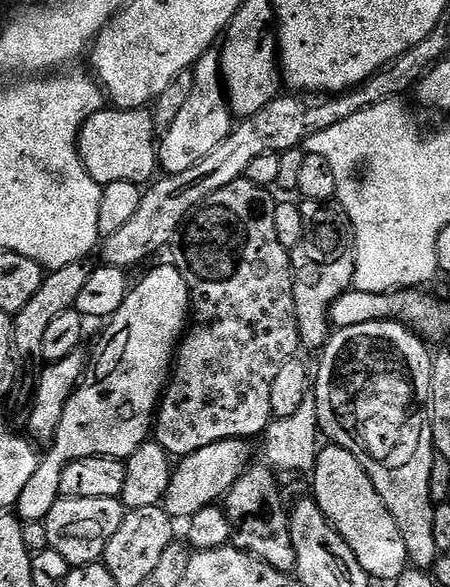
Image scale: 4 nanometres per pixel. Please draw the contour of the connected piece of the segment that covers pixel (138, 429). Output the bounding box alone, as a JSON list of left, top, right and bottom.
[17,264,191,522]

